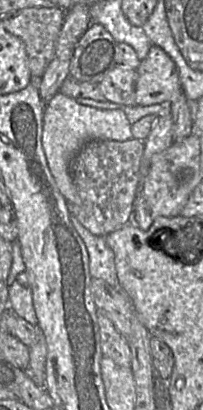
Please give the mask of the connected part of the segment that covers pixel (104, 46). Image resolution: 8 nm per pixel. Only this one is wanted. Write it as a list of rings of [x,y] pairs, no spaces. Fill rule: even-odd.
[[[92,22],[74,49],[69,65],[70,77],[98,84],[112,69],[128,67],[122,63],[118,44],[102,24]]]

